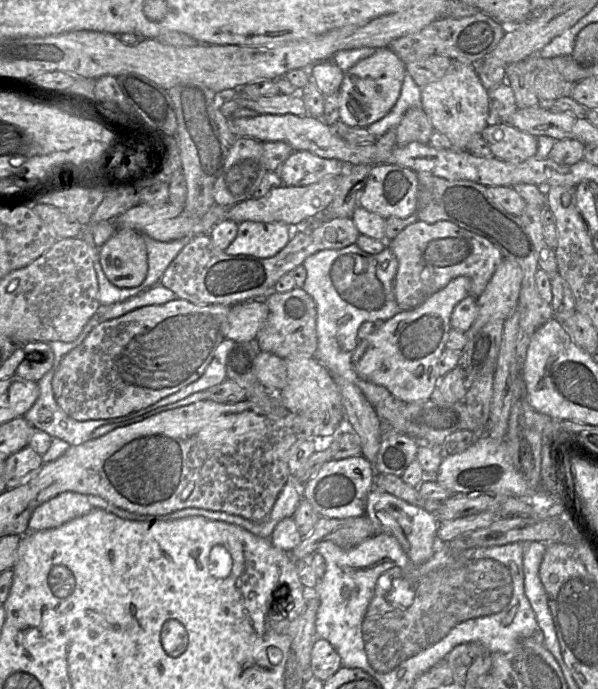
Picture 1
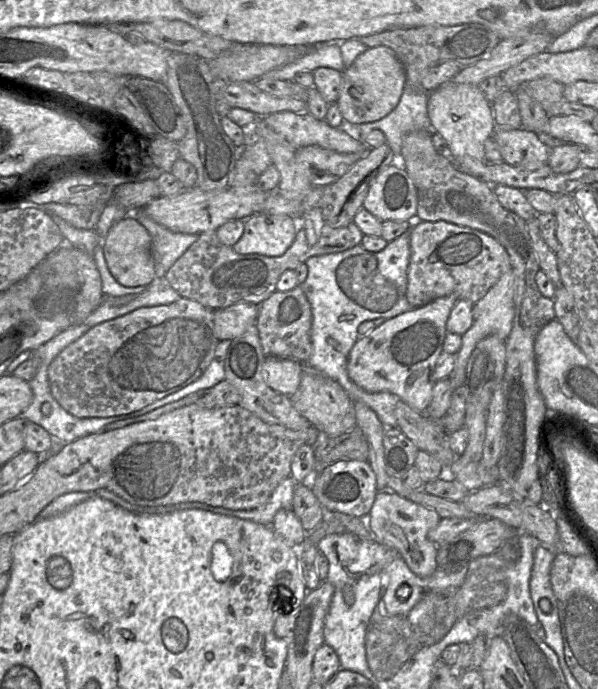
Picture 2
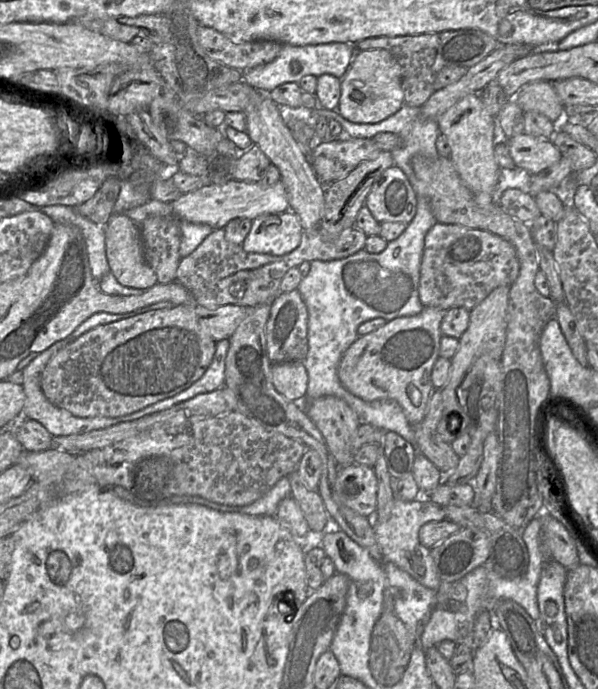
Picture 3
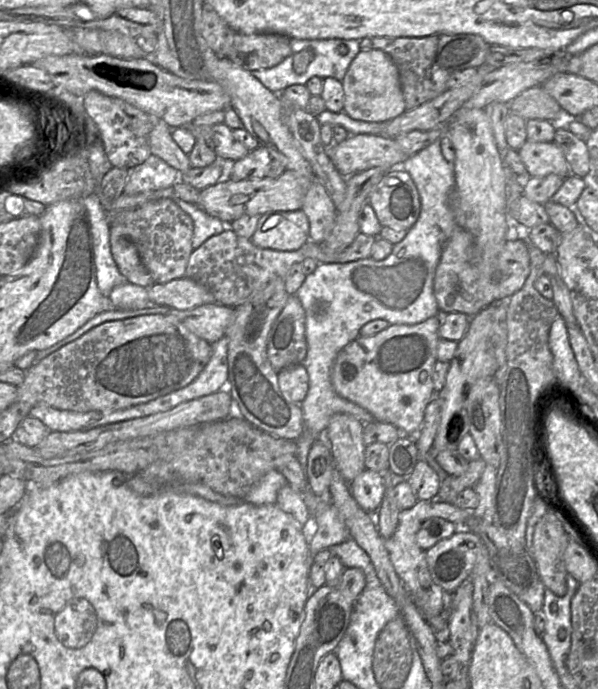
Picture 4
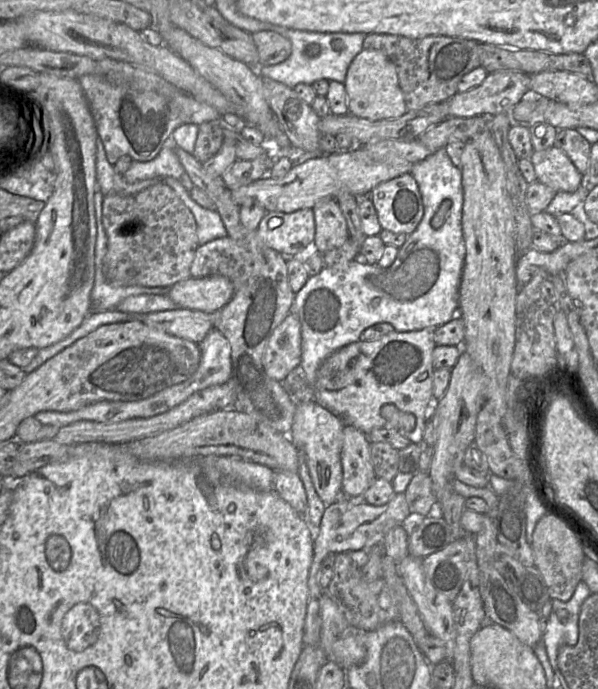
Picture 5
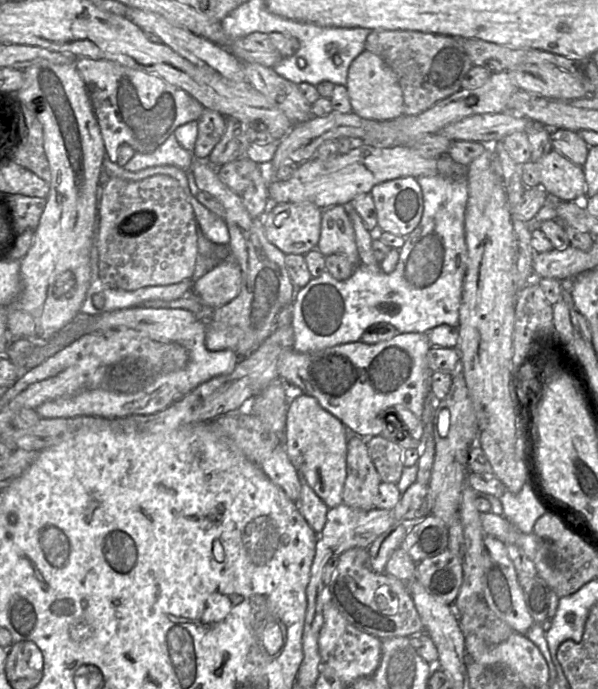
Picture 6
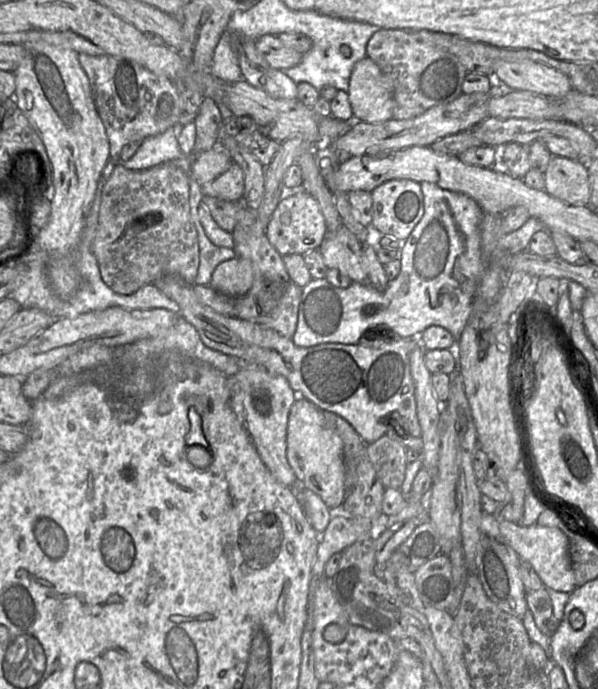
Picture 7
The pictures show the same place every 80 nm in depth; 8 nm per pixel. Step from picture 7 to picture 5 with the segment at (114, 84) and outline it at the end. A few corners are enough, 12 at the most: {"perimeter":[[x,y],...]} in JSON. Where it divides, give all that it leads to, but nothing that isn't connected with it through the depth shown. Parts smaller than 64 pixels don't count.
{"perimeter":[[78,81],[111,165],[150,161],[180,125],[221,118],[187,93]]}

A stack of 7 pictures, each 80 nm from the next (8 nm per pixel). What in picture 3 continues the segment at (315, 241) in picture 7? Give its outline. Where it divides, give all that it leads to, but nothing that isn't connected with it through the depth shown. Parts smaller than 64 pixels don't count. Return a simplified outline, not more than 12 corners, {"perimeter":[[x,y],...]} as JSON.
{"perimeter":[[291,209],[252,220],[241,246],[282,256],[299,246],[303,230]]}

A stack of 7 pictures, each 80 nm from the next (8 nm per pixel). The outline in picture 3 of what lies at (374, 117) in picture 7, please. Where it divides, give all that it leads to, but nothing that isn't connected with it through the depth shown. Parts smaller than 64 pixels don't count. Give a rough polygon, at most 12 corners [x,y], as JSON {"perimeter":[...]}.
{"perimeter":[[385,49],[355,51],[338,112],[378,123],[404,103],[402,70]]}

